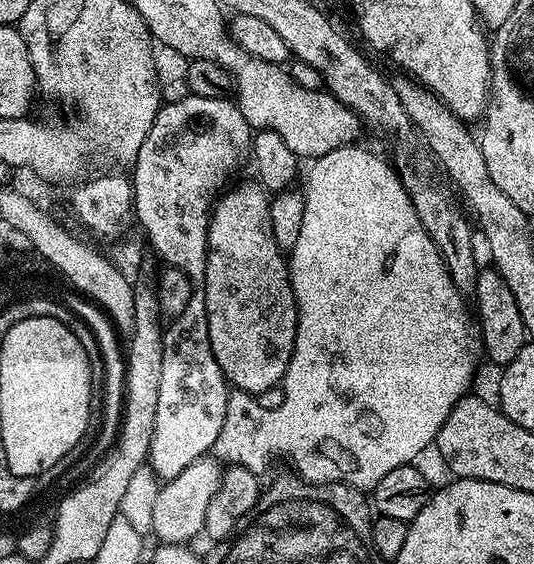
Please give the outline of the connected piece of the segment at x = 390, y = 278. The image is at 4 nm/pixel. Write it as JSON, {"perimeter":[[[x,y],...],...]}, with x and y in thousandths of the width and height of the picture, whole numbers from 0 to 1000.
{"perimeter":[[[655,257],[620,264],[620,271],[601,275],[584,284],[579,312],[571,317],[567,344],[571,371],[567,401],[560,406],[560,427],[545,433],[539,454],[545,509],[556,535],[556,596],[552,619],[545,626],[545,640],[534,656],[530,688],[534,702],[513,729],[487,722],[483,709],[459,693],[438,691],[425,711],[425,739],[418,746],[418,761],[410,761],[410,775],[403,782],[397,805],[416,823],[459,828],[476,842],[494,844],[496,826],[509,807],[536,807],[556,826],[554,840],[575,856],[648,856],[652,863],[697,867],[732,839],[732,832],[764,828],[796,791],[809,787],[818,777],[830,746],[852,725],[852,718],[880,699],[886,663],[893,658],[893,629],[897,637],[897,601],[890,592],[890,573],[882,551],[871,546],[873,525],[845,498],[837,470],[800,406],[785,392],[777,378],[777,363],[770,363],[770,349],[758,340],[742,301],[727,280],[712,282],[699,268],[678,257]]]}

